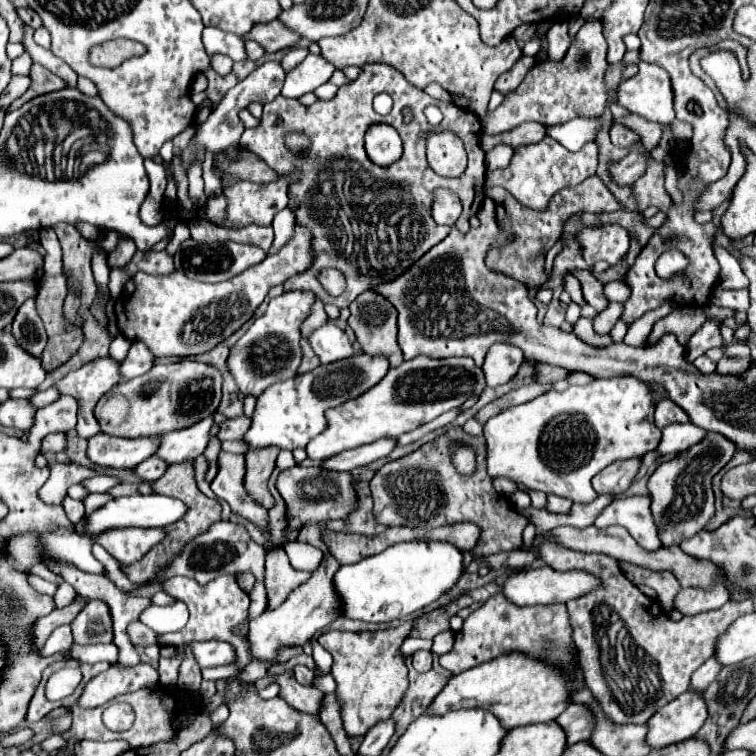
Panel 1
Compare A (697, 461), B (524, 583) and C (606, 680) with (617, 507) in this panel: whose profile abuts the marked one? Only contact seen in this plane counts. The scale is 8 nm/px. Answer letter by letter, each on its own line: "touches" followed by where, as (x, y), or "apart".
A: touches (654, 521)
B: apart
C: touches (603, 509)

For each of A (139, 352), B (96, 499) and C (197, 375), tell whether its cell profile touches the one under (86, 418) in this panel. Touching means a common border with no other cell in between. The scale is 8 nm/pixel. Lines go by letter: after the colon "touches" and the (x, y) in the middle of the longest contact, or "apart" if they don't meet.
A: touches (119, 372)
B: apart
C: touches (98, 401)

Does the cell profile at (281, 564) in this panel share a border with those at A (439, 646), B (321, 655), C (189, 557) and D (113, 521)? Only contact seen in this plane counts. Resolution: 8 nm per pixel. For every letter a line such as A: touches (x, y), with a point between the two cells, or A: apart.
A: apart
B: apart
C: touches (263, 578)
D: apart

